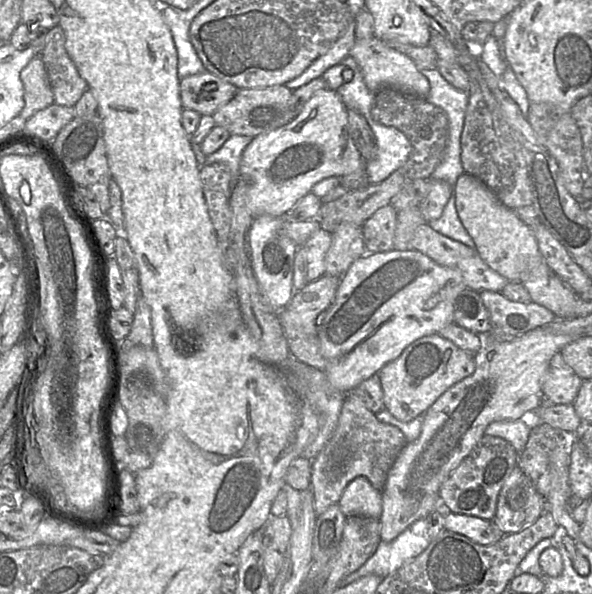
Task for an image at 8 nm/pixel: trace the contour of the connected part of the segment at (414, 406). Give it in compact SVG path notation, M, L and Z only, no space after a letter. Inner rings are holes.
M439 334L424 336L405 348L397 359L386 364L377 374L381 380L385 409L399 421L412 421L425 414L447 389L473 374L474 370L474 354L459 348Z

